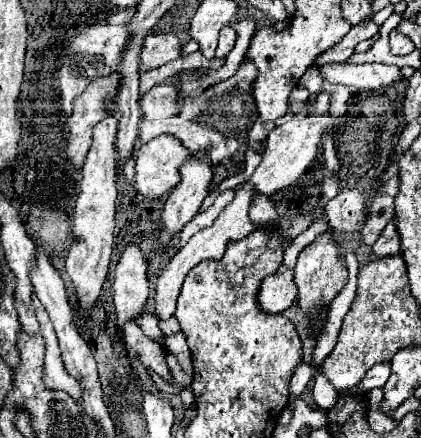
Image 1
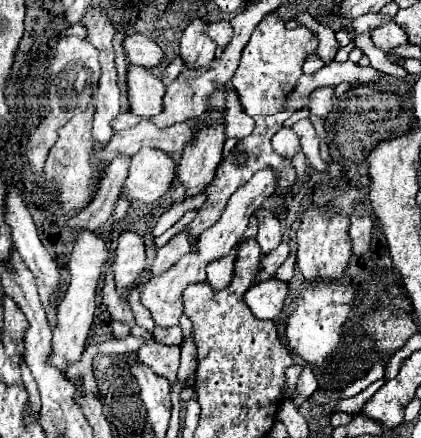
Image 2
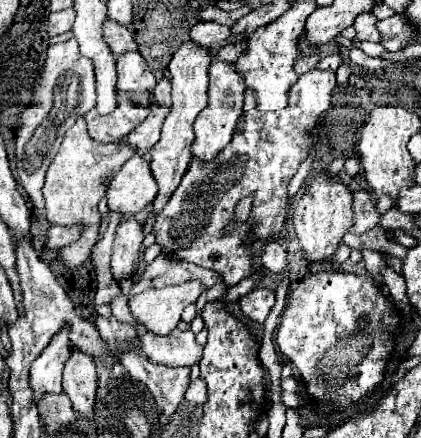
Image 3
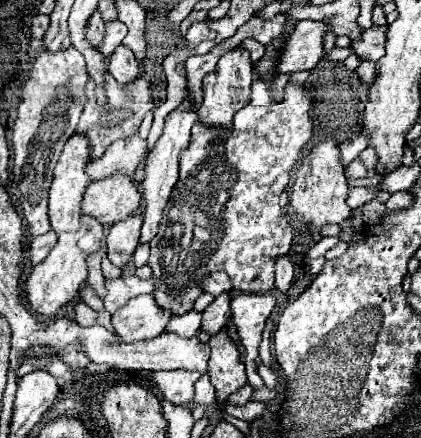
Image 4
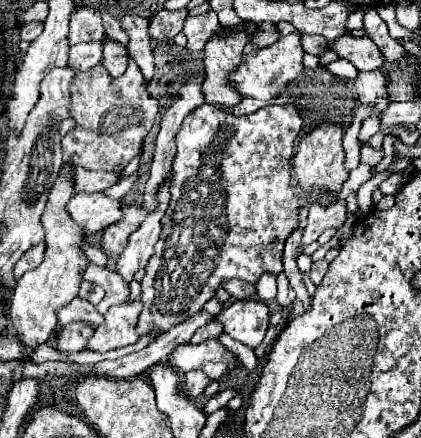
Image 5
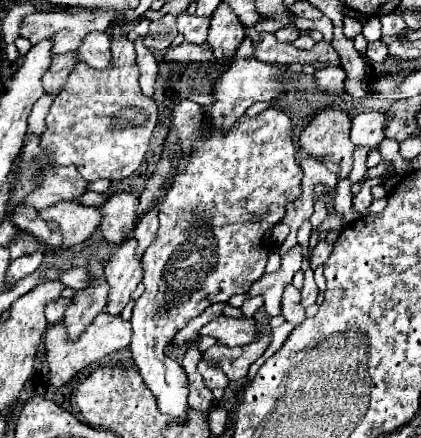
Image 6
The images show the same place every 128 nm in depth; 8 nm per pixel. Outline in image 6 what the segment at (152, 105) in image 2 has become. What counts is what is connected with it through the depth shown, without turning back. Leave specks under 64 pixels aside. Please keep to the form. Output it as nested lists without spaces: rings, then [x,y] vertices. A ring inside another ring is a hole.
[[[90,32],[84,36],[80,48],[76,50],[76,60],[86,62],[92,68],[108,70],[110,68],[110,38],[104,32]]]

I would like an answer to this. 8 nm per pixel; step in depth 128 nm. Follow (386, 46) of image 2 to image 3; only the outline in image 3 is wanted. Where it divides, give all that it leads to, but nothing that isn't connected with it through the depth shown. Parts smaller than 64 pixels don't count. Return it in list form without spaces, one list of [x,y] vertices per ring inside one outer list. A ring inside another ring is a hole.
[[[364,12],[364,16],[356,16],[354,20],[356,38],[368,42],[380,42],[380,34],[376,30],[376,16],[372,12]]]

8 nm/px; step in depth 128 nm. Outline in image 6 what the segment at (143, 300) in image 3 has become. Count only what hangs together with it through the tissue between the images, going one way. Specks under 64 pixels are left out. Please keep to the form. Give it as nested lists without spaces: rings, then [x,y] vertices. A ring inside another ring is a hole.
[[[106,312],[96,316],[96,320],[88,326],[88,330],[84,330],[84,334],[78,340],[68,338],[62,322],[50,326],[44,334],[44,354],[46,354],[46,362],[48,362],[48,382],[54,388],[62,388],[76,374],[80,374],[84,368],[88,368],[92,362],[96,362],[96,360],[100,360],[100,358],[116,352],[116,350],[124,350],[130,344],[130,338],[132,338],[130,322],[122,320],[122,316],[110,316]]]

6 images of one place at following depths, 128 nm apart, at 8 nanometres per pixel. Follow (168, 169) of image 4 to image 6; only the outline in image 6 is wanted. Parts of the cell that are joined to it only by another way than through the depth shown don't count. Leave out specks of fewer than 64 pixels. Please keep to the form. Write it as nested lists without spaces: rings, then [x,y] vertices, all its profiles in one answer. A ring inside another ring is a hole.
[[[130,238],[114,252],[112,260],[108,260],[104,268],[106,280],[110,284],[108,304],[104,310],[110,316],[118,316],[124,310],[124,306],[130,302],[130,294],[142,280],[142,262],[134,258],[134,252],[136,252],[136,240]]]

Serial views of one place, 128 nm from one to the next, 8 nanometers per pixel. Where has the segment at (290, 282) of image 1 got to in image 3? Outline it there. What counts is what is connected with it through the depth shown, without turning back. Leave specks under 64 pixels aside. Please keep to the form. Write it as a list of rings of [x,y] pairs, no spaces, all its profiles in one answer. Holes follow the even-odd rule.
[[[254,288],[250,294],[242,296],[238,302],[244,316],[248,316],[252,322],[262,324],[270,314],[270,308],[274,306],[274,292],[266,288]]]

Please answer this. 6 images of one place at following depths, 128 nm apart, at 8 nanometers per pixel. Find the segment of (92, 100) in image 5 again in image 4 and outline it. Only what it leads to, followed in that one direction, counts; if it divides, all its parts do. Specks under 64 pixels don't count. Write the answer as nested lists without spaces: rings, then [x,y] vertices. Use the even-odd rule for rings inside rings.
[[[106,72],[104,74],[106,104],[98,104],[96,98],[94,98],[94,80],[88,78],[88,84],[86,84],[88,102],[84,104],[76,134],[84,134],[90,140],[90,160],[102,158],[102,154],[106,152],[106,148],[112,142],[138,134],[138,128],[140,128],[146,112],[150,112],[154,108],[152,94],[148,94],[146,86],[150,86],[150,84],[148,84],[148,80],[144,76],[138,76],[132,84],[116,84],[116,80],[112,80],[112,76]]]

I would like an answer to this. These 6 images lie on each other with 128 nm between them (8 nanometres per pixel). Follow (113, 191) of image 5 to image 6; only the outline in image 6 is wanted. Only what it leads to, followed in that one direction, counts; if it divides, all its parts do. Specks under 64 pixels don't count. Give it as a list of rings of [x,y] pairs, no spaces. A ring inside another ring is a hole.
[[[84,192],[82,196],[74,198],[74,202],[82,204],[82,206],[102,206],[102,202],[106,200],[106,194],[96,194],[96,192]]]

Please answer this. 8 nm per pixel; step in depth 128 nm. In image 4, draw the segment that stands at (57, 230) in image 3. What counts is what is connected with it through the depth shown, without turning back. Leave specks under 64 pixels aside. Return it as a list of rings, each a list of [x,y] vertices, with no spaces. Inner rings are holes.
[[[52,230],[46,232],[44,236],[34,238],[34,240],[28,244],[28,252],[30,252],[28,260],[30,260],[30,264],[32,264],[32,266],[40,264],[40,262],[48,256],[48,252],[52,250],[52,244],[56,244],[56,234],[54,234]]]

